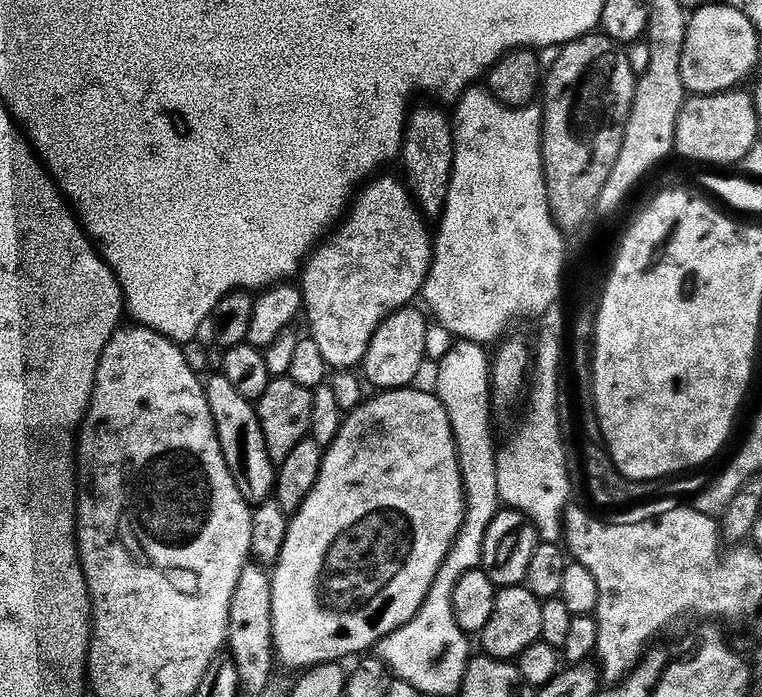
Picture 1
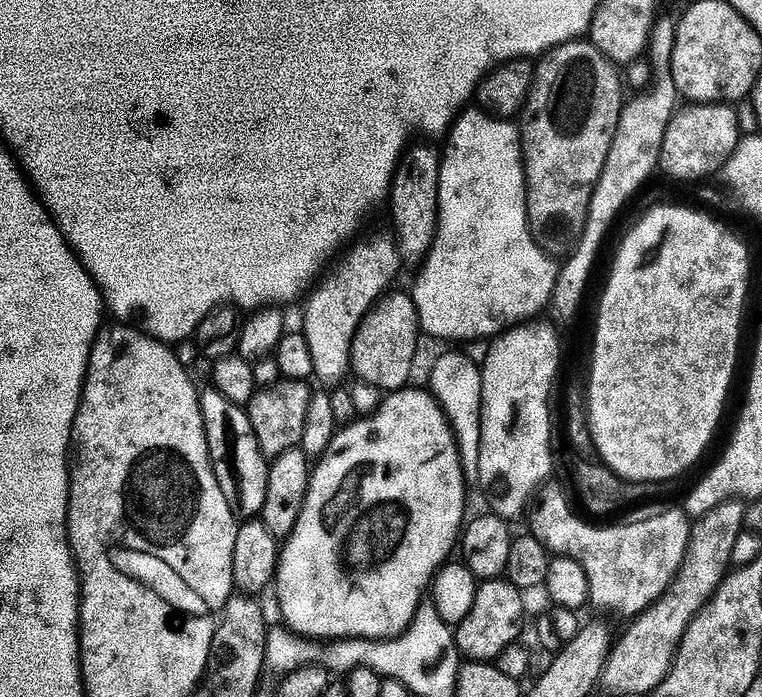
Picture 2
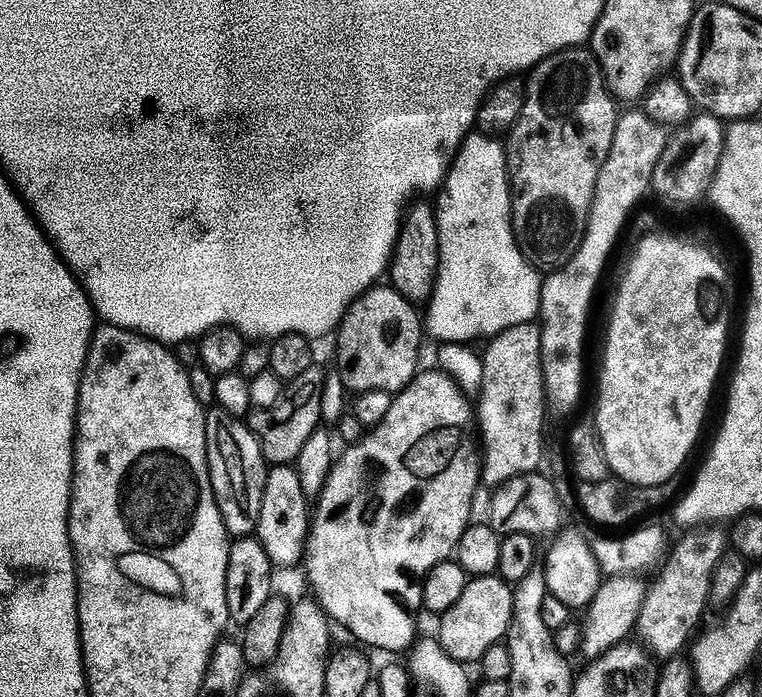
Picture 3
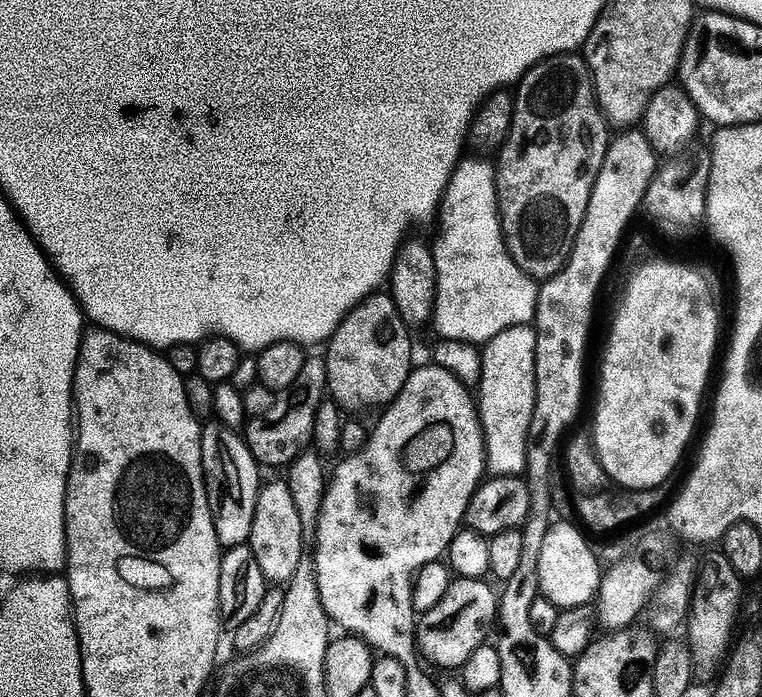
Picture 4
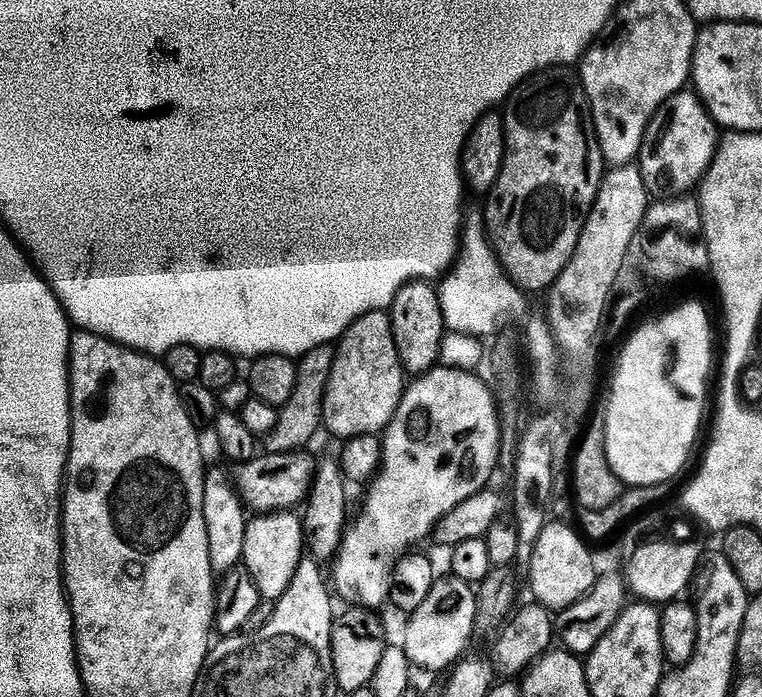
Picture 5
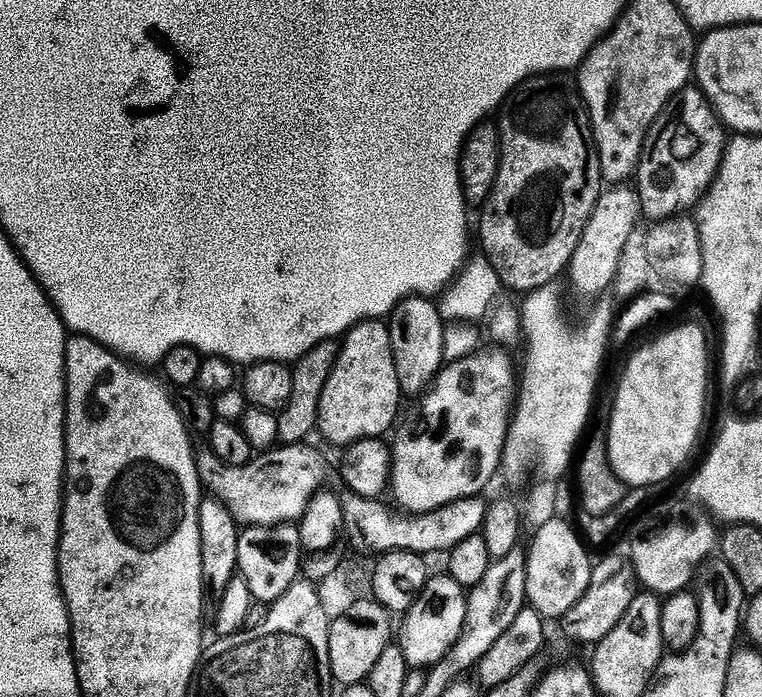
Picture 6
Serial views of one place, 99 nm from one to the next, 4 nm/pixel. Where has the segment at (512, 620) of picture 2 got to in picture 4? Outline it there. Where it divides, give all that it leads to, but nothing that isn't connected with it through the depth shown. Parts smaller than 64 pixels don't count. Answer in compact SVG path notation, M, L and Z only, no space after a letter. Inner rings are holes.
M453 579L450 590L434 610L423 613L416 625L416 643L421 657L440 668L460 670L471 655L489 639L488 631L498 620L498 592L488 585L487 579Z

